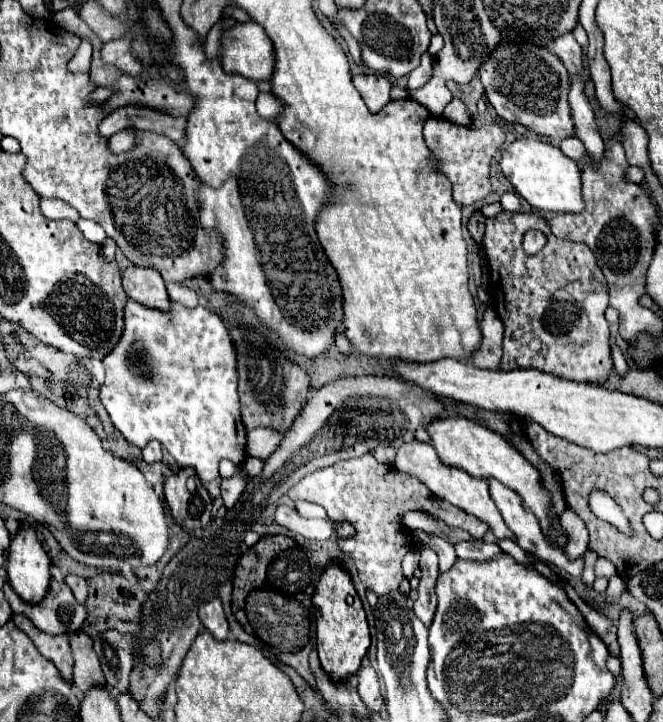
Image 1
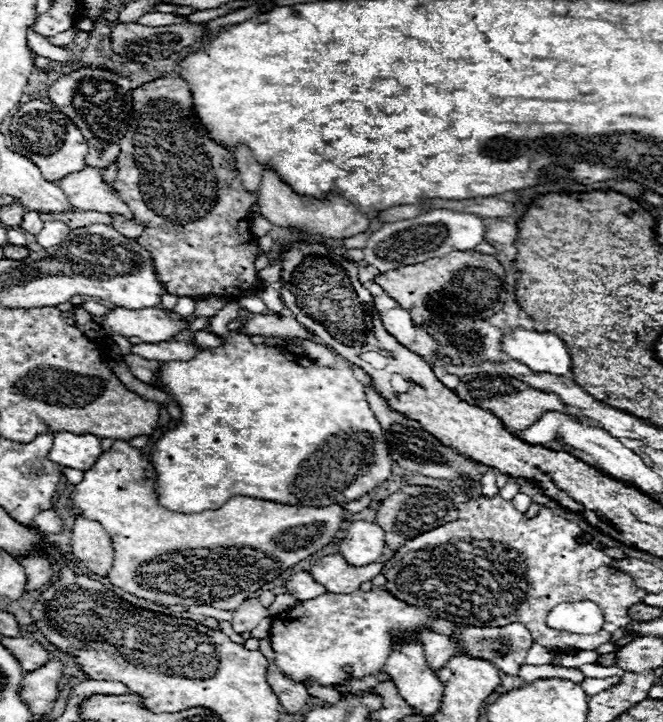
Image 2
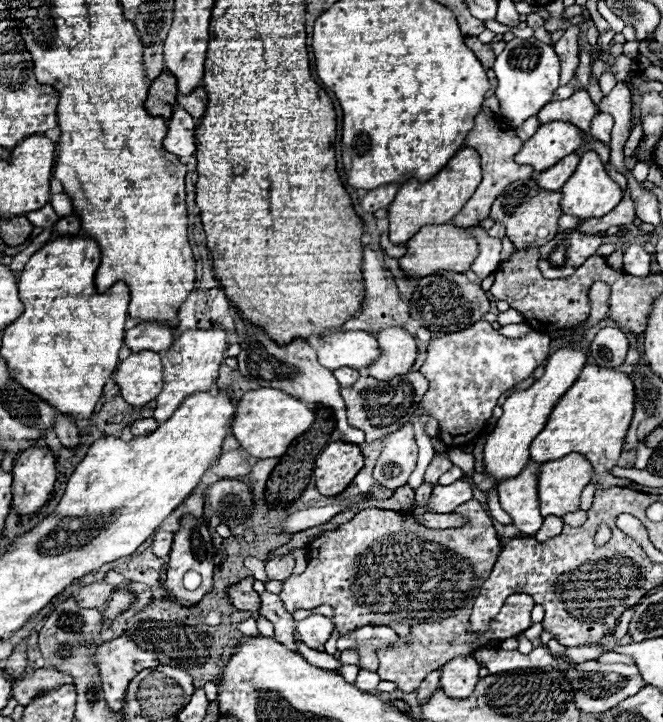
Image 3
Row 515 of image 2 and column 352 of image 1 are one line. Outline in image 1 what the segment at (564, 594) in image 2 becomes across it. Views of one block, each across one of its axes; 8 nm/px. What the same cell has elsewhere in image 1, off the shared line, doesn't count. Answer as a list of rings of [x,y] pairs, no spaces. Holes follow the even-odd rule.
[[[372,452],[359,458],[342,460],[328,468],[320,468],[308,476],[304,476],[294,488],[290,488],[288,498],[298,502],[314,502],[324,506],[328,516],[335,522],[347,521],[356,528],[356,536],[348,540],[340,540],[340,548],[348,552],[356,566],[362,584],[376,592],[378,596],[388,594],[390,590],[398,588],[402,576],[400,562],[404,554],[410,550],[412,540],[410,532],[402,528],[396,514],[404,514],[406,510],[430,510],[440,520],[450,520],[452,528],[476,528],[476,536],[484,536],[484,528],[488,528],[482,520],[476,516],[466,514],[464,510],[436,498],[430,494],[430,490],[420,484],[416,478],[404,476],[398,470],[378,464],[372,456]]]

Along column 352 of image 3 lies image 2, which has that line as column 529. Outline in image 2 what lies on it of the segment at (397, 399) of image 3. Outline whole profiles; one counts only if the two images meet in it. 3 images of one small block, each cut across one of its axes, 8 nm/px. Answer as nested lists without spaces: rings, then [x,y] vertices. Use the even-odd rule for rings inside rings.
[[[468,374],[460,380],[460,384],[454,392],[458,394],[460,400],[466,400],[468,404],[474,404],[482,410],[492,412],[508,432],[518,432],[518,430],[532,426],[534,422],[538,422],[542,418],[542,414],[546,414],[550,410],[570,414],[568,404],[564,404],[558,394],[536,390],[530,384],[510,378],[510,376],[504,378],[504,376],[494,376],[494,374]]]

